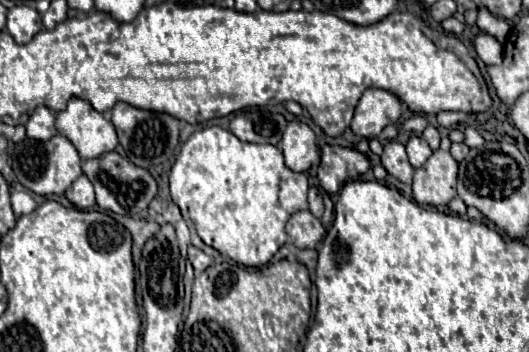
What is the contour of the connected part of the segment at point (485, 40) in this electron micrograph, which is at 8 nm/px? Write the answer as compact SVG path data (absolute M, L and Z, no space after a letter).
M478 34L474 46L480 48L480 58L484 64L502 64L502 44L490 34Z

